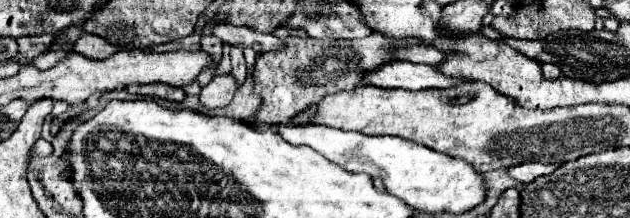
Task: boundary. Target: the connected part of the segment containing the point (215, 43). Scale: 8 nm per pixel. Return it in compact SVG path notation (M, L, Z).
M204 35L202 37L202 49L210 51L210 55L218 55L218 59L222 59L222 39L214 37L214 35Z

